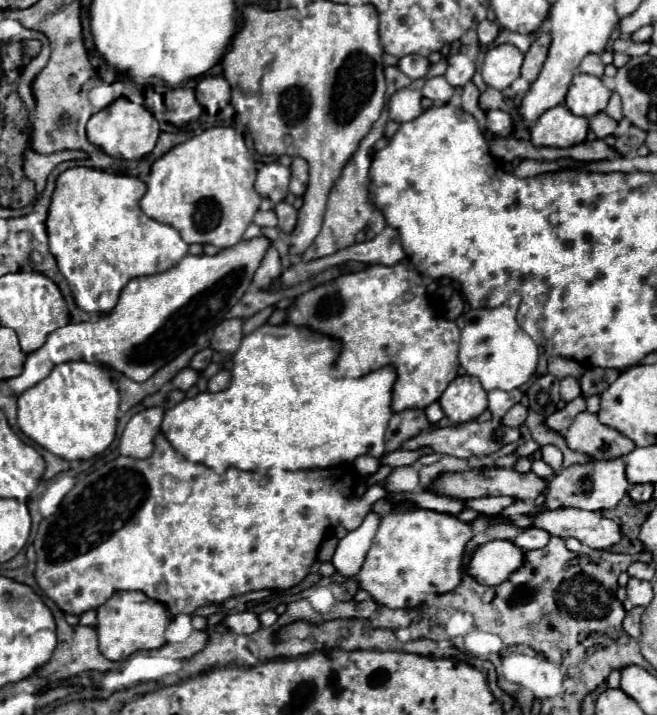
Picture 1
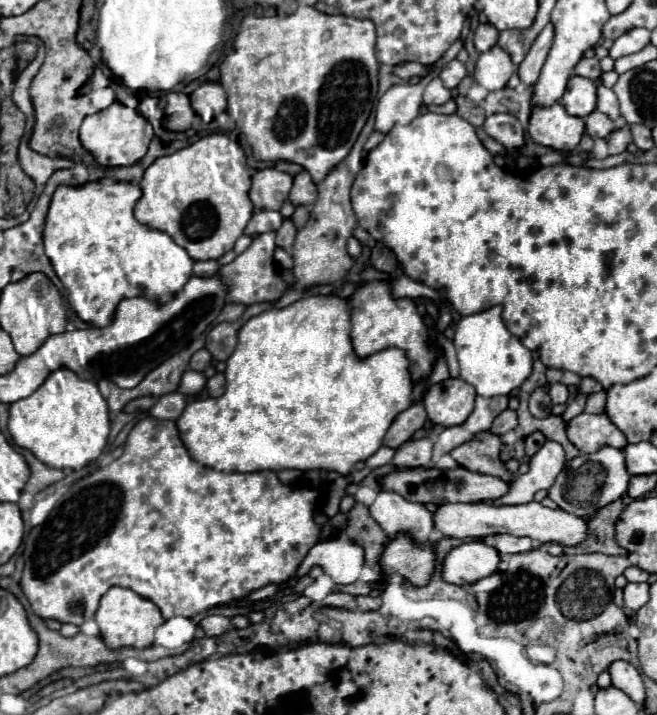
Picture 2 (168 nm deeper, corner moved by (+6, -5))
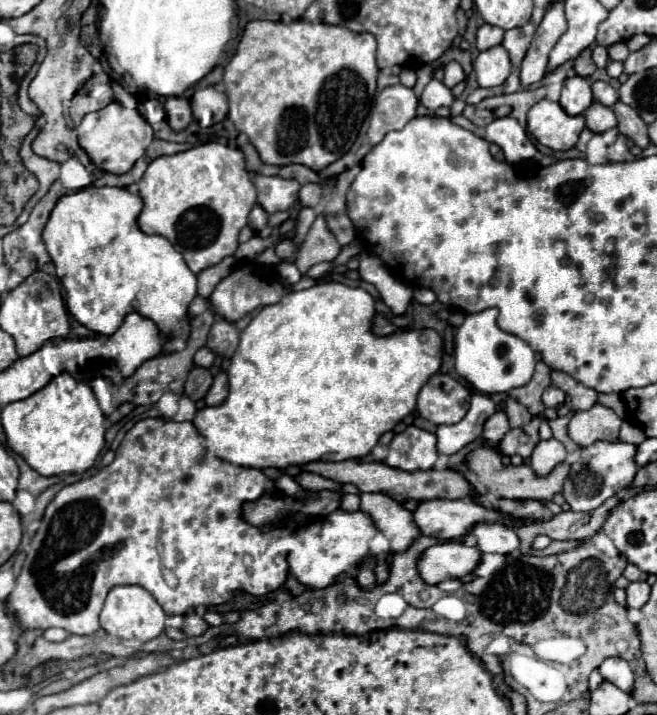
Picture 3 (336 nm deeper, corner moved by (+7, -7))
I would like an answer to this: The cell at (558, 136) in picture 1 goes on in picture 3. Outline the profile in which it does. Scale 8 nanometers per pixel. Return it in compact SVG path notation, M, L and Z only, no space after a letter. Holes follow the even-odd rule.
M539 100L527 114L529 134L551 150L571 150L585 128L583 116L569 116L557 102Z

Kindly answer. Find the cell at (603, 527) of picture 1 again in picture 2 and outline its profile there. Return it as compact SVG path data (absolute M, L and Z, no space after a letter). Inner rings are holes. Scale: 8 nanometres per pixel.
M474 502L474 504L442 504L434 512L434 528L444 538L484 538L490 534L512 534L528 536L534 542L548 544L558 542L562 546L574 546L586 538L586 520L564 510L552 510L540 502L528 504L502 504L494 506L492 502Z

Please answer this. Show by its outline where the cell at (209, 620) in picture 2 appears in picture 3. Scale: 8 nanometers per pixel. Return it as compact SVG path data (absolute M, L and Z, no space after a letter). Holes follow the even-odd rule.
M195 612L185 616L183 632L185 632L187 636L201 636L201 634L207 632L207 628L209 628L209 624L203 620L203 616L199 616L199 614L195 614Z

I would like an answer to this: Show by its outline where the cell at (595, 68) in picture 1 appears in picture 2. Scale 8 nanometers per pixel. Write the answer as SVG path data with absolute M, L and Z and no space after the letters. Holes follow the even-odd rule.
M586 56L586 58L582 58L582 60L576 64L574 74L584 76L584 78L590 78L590 80L598 80L600 74L602 74L600 64L598 64L598 58L596 58L596 56Z

